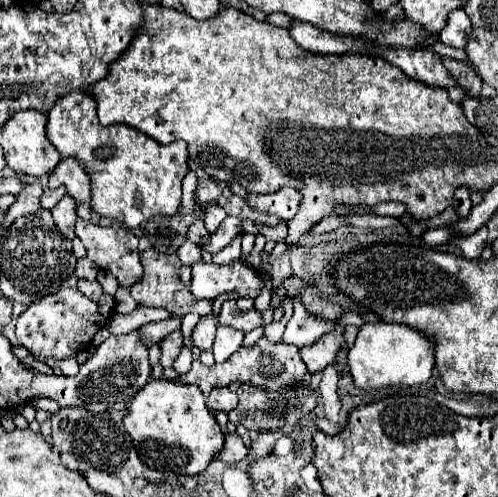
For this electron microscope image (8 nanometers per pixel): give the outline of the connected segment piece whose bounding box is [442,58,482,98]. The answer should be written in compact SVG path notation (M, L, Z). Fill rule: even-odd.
M444 58L442 64L448 66L448 70L456 76L458 86L464 90L466 98L476 98L476 96L480 96L482 80L478 78L478 74L476 74L474 70L470 70L466 64L462 64L462 62L458 62L458 60L452 60L452 58Z

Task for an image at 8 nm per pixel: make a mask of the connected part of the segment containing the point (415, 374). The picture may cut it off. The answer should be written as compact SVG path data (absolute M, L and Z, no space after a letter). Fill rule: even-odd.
M368 322L360 328L354 346L348 352L350 372L358 388L414 386L424 384L434 370L434 338L396 322Z

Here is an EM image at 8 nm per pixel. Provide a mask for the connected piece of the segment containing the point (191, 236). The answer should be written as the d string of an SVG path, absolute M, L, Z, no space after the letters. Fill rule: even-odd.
M198 220L198 222L194 222L192 226L190 226L190 230L188 230L188 234L186 234L186 240L190 240L190 242L194 242L194 244L198 244L200 248L202 248L202 244L204 242L208 242L208 230L204 228L204 224Z

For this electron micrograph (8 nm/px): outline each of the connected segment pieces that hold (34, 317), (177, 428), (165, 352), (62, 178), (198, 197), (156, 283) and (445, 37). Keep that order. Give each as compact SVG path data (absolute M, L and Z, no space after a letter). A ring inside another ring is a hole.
M62 288L46 298L30 304L16 322L16 336L20 344L36 356L64 360L86 350L94 334L104 326L98 304L86 298L78 288Z
M150 380L136 394L124 416L124 428L132 436L138 456L154 470L166 468L174 474L200 474L224 446L224 434L208 410L198 386L176 380Z
M178 330L178 332L168 334L168 336L162 340L160 348L162 348L160 364L162 364L164 368L172 366L172 364L174 364L174 360L176 360L176 356L180 354L180 348L182 348L182 332Z
M74 156L62 158L60 164L54 168L54 172L50 174L50 186L56 188L56 184L64 184L68 194L76 200L78 216L82 220L90 220L92 218L90 178L88 178L88 172L84 172L84 168L76 162Z
M212 178L200 182L200 184L196 186L196 190L194 190L194 202L196 202L196 206L214 202L218 196L220 196L220 186L218 186Z
M146 250L146 252L142 252L144 274L142 274L140 282L136 282L130 288L130 296L138 304L142 304L142 306L162 306L168 312L172 312L174 316L184 316L188 312L196 312L200 316L208 316L212 312L212 302L192 298L190 290L180 280L180 274L178 274L180 266L182 266L182 262L180 262L180 258L176 254L162 254L158 250Z
M458 8L458 10L454 10L454 12L448 16L446 28L440 32L440 40L442 40L446 46L464 48L464 46L468 44L470 32L472 32L470 18L466 16L466 12L464 12L462 8Z

